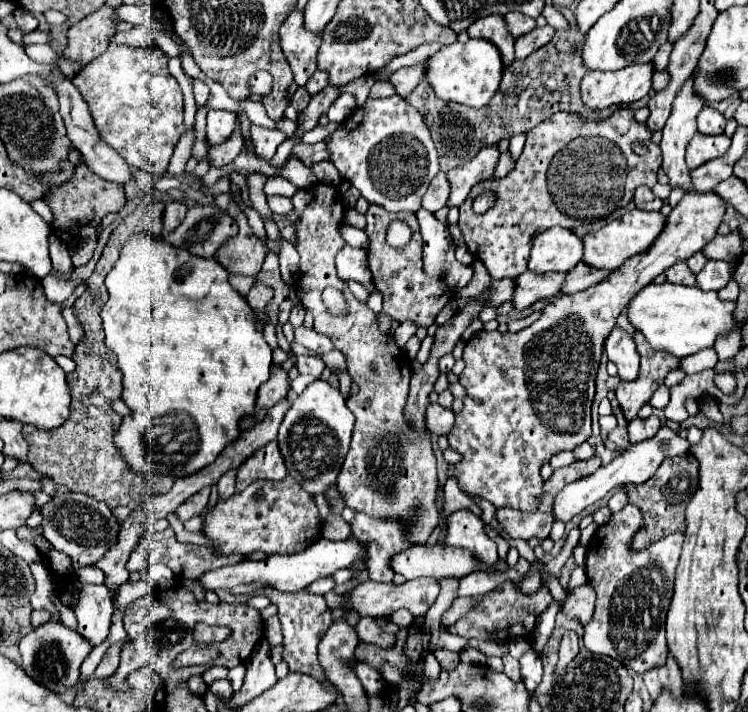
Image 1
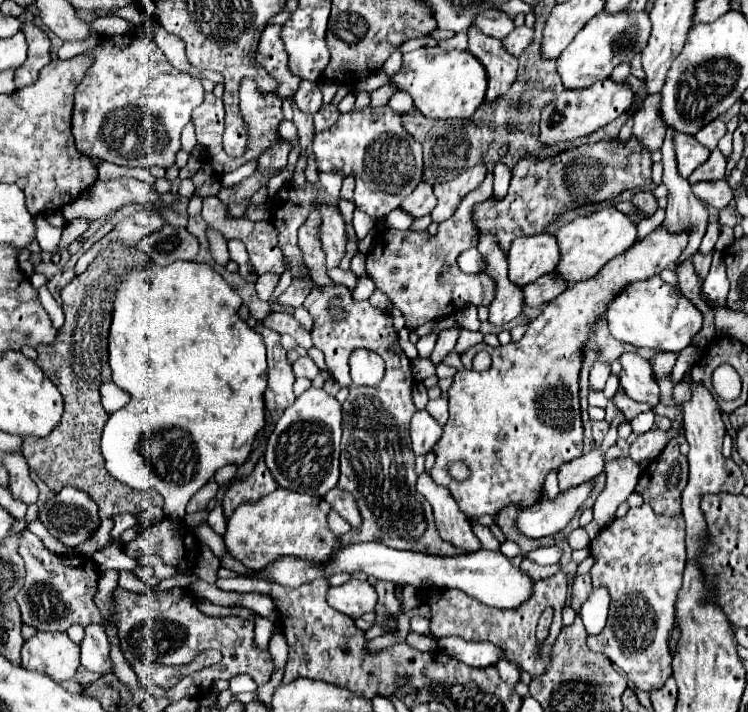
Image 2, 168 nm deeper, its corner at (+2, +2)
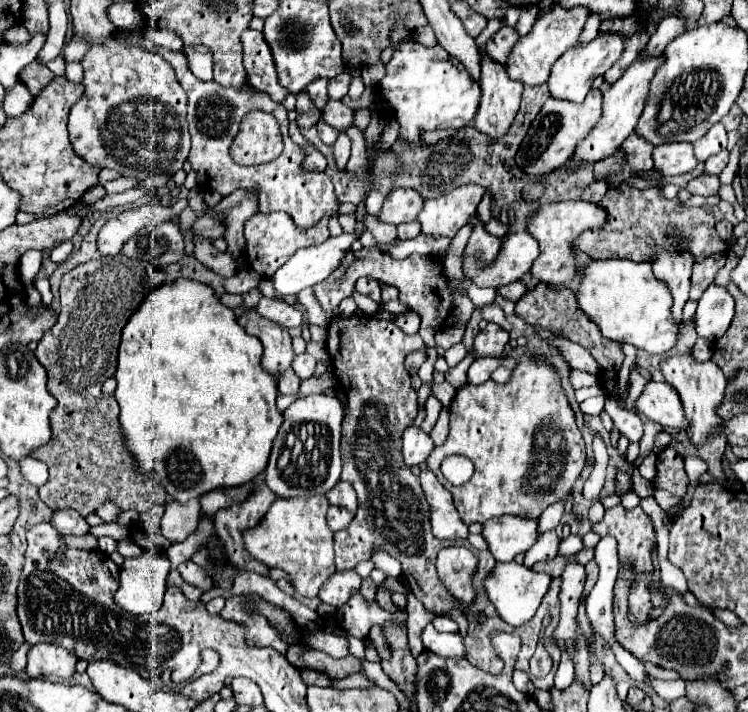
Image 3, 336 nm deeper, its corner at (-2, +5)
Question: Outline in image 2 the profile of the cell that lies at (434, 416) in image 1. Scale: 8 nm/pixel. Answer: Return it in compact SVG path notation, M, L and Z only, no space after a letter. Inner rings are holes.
M416 411L410 423L410 437L412 437L412 449L416 455L432 451L434 443L442 437L442 425L426 411Z

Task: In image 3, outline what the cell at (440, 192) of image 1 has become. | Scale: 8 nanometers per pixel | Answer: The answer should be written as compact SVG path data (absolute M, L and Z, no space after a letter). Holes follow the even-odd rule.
M398 188L392 190L386 196L386 204L382 204L382 210L376 214L376 218L384 224L402 224L416 220L418 212L422 210L422 198L412 188Z

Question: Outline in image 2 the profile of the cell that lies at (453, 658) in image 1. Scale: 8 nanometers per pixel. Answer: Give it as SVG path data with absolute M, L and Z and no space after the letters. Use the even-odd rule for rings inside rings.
M414 631L408 633L408 639L406 639L406 641L408 641L410 647L414 647L414 649L418 649L418 651L424 651L424 653L434 653L434 651L438 651L438 643L436 643L434 639L422 637L422 635L414 633Z

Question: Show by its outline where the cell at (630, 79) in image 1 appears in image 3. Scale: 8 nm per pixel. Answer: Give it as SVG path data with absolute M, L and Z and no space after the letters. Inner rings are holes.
M590 90L586 100L582 104L576 102L562 102L556 98L548 98L530 124L524 140L520 142L518 154L516 154L516 166L526 172L528 176L546 176L554 170L558 170L574 152L576 144L584 140L594 124L602 116L602 94L600 90Z

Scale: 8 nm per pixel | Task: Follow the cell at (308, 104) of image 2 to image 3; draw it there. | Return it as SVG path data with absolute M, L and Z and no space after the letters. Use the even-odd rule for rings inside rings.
M300 92L296 96L296 114L298 114L298 118L296 118L298 128L312 128L320 120L320 110L314 108L314 104L310 102L306 92Z

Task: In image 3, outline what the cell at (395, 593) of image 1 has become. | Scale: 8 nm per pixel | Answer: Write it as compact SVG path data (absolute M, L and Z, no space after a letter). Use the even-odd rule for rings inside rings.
M342 570L330 576L324 584L322 590L318 592L318 598L334 608L340 608L348 602L348 598L360 590L362 578L354 570Z

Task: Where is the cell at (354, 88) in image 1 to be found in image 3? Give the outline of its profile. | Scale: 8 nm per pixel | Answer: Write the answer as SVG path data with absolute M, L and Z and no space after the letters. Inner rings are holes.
M318 80L318 82L312 82L310 86L306 86L306 90L304 90L310 96L310 100L314 102L314 106L318 106L318 108L324 108L324 104L328 100L326 86L328 86L328 80Z

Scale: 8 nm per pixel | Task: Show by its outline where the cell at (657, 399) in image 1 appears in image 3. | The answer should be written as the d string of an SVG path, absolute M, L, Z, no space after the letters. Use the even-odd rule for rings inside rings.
M698 337L695 345L691 350L692 357L698 362L704 362L711 359L714 345L705 338Z

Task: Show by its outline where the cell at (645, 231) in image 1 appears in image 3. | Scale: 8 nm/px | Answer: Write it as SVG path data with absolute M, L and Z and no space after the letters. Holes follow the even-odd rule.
M570 200L570 202L552 202L544 204L538 210L534 210L528 218L526 230L530 236L534 236L540 244L540 258L530 268L530 274L544 284L560 286L576 276L576 258L572 242L576 236L580 236L588 228L600 228L606 224L606 212L592 202L584 200Z

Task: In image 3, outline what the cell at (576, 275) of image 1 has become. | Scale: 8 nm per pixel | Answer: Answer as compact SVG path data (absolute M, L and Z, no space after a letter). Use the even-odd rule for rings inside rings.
M514 282L514 284L506 284L506 286L498 288L498 294L512 302L518 302L518 298L524 296L524 292L526 292L526 286L522 282Z

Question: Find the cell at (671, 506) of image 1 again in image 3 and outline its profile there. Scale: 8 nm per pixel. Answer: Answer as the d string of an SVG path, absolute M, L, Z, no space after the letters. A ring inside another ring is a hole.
M670 446L662 454L658 454L656 460L656 480L654 488L664 488L676 496L684 496L686 488L690 484L686 472L684 472L684 460L678 456L678 452Z

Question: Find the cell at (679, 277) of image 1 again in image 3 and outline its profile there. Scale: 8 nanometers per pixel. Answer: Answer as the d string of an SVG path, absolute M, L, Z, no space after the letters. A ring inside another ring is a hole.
M720 252L720 254L714 254L714 256L710 256L710 258L694 264L690 300L698 300L702 296L702 292L712 284L716 272L724 266L724 262L726 262L726 254Z

